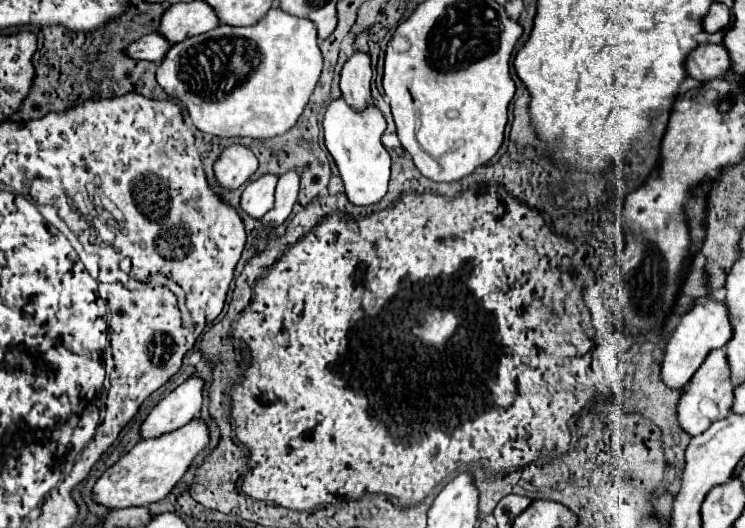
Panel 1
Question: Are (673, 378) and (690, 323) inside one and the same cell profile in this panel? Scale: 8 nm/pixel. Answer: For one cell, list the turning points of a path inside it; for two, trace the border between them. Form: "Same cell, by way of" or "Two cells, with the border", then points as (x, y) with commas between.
Same cell, by way of (677, 349)

